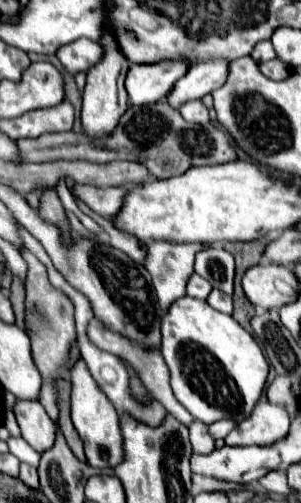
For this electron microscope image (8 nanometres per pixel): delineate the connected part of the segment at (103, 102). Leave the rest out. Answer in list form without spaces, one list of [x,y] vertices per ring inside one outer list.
[[[109,34],[103,36],[101,44],[105,48],[105,56],[93,70],[89,70],[87,84],[85,84],[85,90],[83,90],[81,126],[83,126],[85,136],[89,136],[89,138],[105,138],[105,134],[109,134],[109,130],[117,128],[117,122],[121,120],[121,114],[125,114],[125,110],[129,108],[127,106],[127,92],[125,92],[125,86],[123,86],[129,62],[119,52],[117,44],[113,42],[113,38]]]

